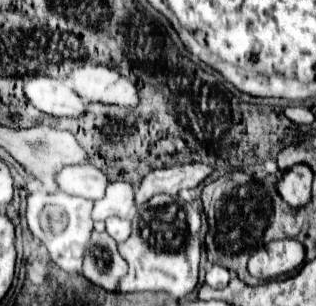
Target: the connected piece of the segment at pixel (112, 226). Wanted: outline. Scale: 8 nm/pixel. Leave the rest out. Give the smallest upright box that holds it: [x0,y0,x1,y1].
[106,217,130,243]

